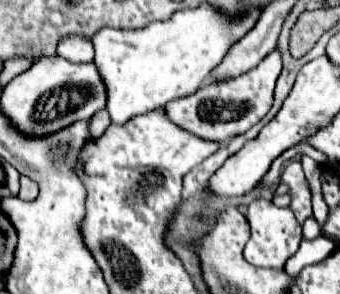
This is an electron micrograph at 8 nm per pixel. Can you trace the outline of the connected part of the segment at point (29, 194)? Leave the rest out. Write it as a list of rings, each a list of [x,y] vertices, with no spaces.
[[[20,181],[18,197],[25,201],[33,201],[37,198],[39,187],[33,181]]]

